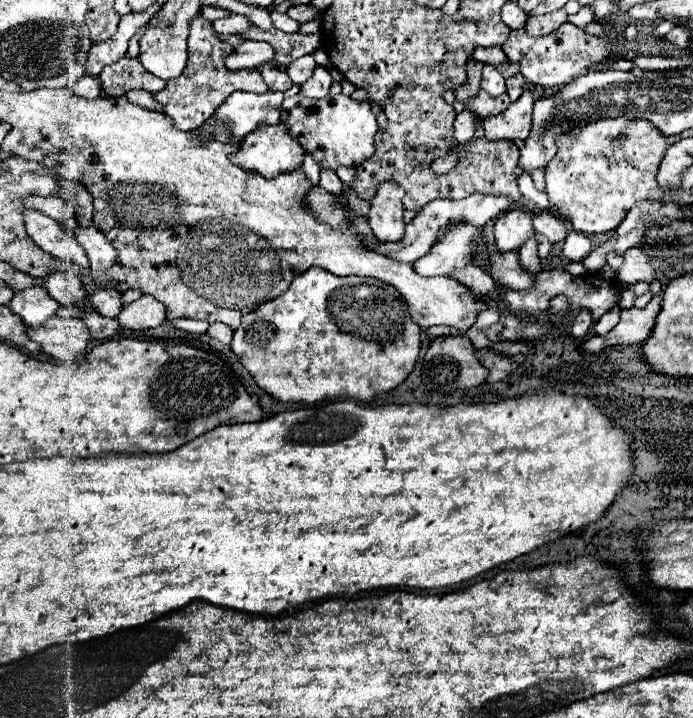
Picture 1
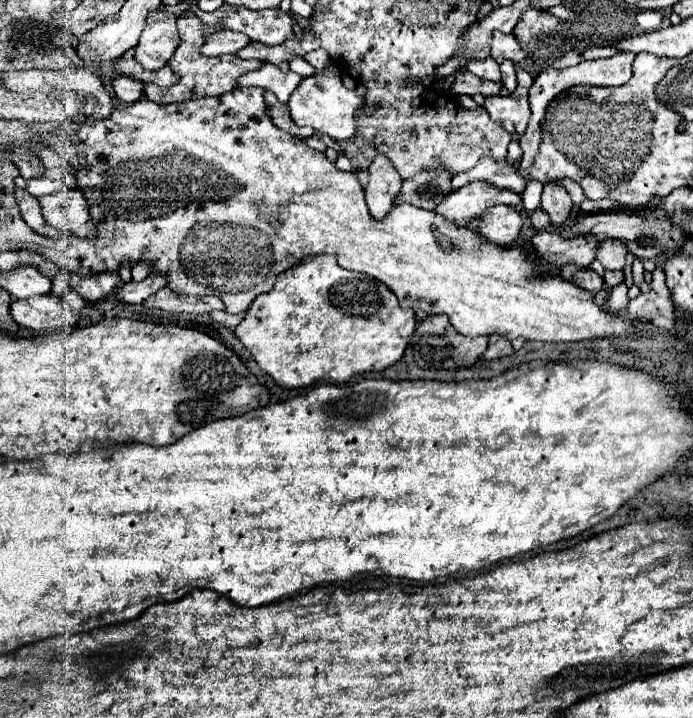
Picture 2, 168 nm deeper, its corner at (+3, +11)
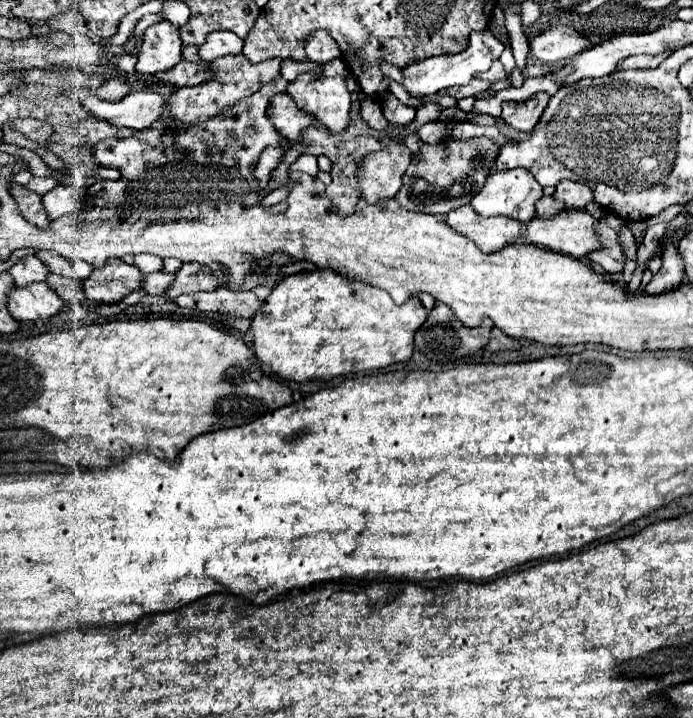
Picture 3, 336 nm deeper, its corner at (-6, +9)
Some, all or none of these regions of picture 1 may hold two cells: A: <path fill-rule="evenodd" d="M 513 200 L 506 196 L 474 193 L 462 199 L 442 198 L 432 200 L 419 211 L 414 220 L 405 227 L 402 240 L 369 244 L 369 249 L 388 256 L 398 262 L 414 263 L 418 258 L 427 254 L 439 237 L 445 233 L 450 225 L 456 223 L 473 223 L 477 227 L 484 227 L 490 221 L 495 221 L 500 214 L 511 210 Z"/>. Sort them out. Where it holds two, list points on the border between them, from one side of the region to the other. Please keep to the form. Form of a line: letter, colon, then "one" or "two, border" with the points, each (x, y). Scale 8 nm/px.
A: one

